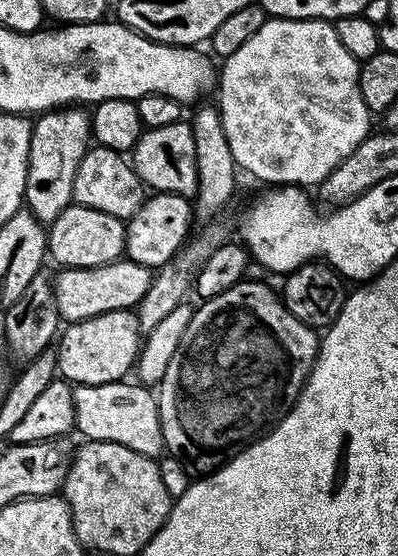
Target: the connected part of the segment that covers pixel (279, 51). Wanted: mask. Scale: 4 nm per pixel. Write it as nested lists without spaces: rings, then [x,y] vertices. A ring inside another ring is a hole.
[[[271,17],[264,24],[264,28],[260,28],[260,32],[256,32],[256,36],[252,36],[252,40],[247,40],[236,52],[232,52],[232,56],[225,58],[221,65],[220,81],[216,86],[216,91],[218,90],[216,105],[222,115],[224,132],[228,136],[228,148],[232,148],[235,167],[239,171],[247,170],[252,177],[259,178],[262,182],[270,182],[266,184],[321,183],[322,179],[328,177],[329,173],[346,157],[350,156],[357,146],[365,140],[367,135],[371,133],[370,118],[372,118],[372,112],[364,104],[364,96],[360,92],[360,80],[358,79],[360,62],[344,48],[329,21],[316,18]],[[282,162],[286,166],[290,166],[294,162],[294,170],[285,170],[282,167]]]

